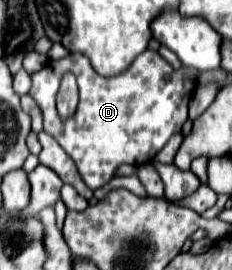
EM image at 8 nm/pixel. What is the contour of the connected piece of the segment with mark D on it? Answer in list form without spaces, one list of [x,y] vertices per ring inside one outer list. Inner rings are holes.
[[[154,50],[142,52],[126,72],[112,76],[112,78],[104,78],[104,76],[96,74],[96,70],[90,66],[90,60],[84,54],[68,54],[66,58],[60,58],[54,62],[50,60],[42,70],[32,74],[30,96],[36,100],[36,104],[40,106],[42,114],[44,114],[44,132],[48,132],[64,148],[64,152],[76,162],[78,172],[82,176],[82,180],[86,182],[86,186],[90,190],[96,190],[110,182],[110,178],[114,176],[118,166],[122,166],[122,164],[142,166],[146,162],[152,162],[154,156],[166,146],[166,142],[176,132],[182,130],[182,124],[188,120],[188,102],[194,92],[194,82],[190,78],[196,78],[196,76],[198,74],[188,68],[182,68],[178,72],[172,70],[172,66]],[[68,72],[72,72],[78,80],[80,104],[78,104],[76,114],[64,120],[58,116],[54,100],[56,100],[56,92],[60,88],[60,80]]]

